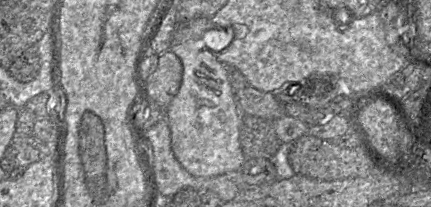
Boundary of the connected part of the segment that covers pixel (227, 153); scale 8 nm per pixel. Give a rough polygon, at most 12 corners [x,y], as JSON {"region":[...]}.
{"region":[[199,17],[169,49],[183,73],[165,109],[195,177],[238,171],[240,108],[214,54],[231,29]]}

